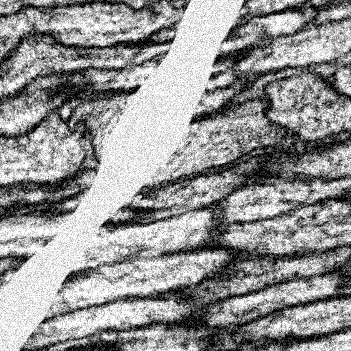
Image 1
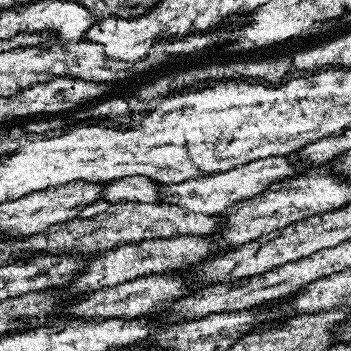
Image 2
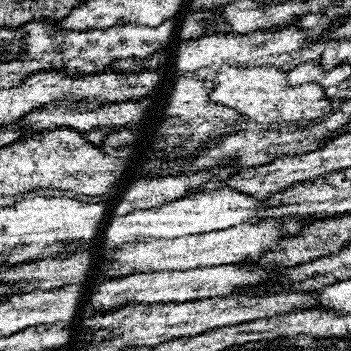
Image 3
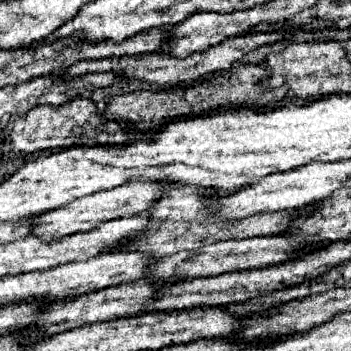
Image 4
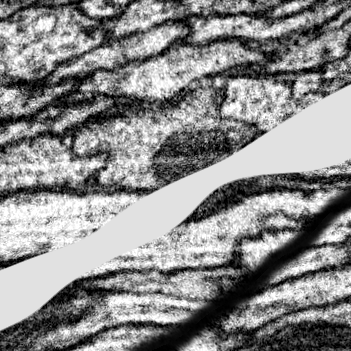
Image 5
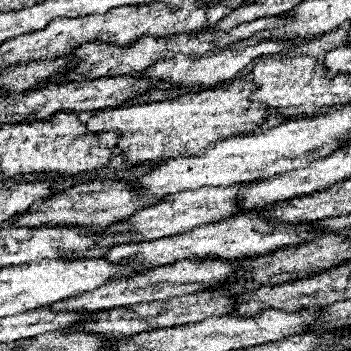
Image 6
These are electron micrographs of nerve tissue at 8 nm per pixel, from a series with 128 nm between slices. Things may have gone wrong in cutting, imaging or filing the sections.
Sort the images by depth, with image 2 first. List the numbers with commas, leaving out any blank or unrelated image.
2, 4, 6, 1, 3, 5

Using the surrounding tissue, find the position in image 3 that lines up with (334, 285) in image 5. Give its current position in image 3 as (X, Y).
(330, 288)

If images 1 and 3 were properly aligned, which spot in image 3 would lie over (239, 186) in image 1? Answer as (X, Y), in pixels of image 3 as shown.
(206, 172)

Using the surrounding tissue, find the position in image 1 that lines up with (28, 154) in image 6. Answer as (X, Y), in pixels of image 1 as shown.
(24, 151)

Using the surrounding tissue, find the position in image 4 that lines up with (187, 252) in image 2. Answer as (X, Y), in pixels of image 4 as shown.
(190, 265)

